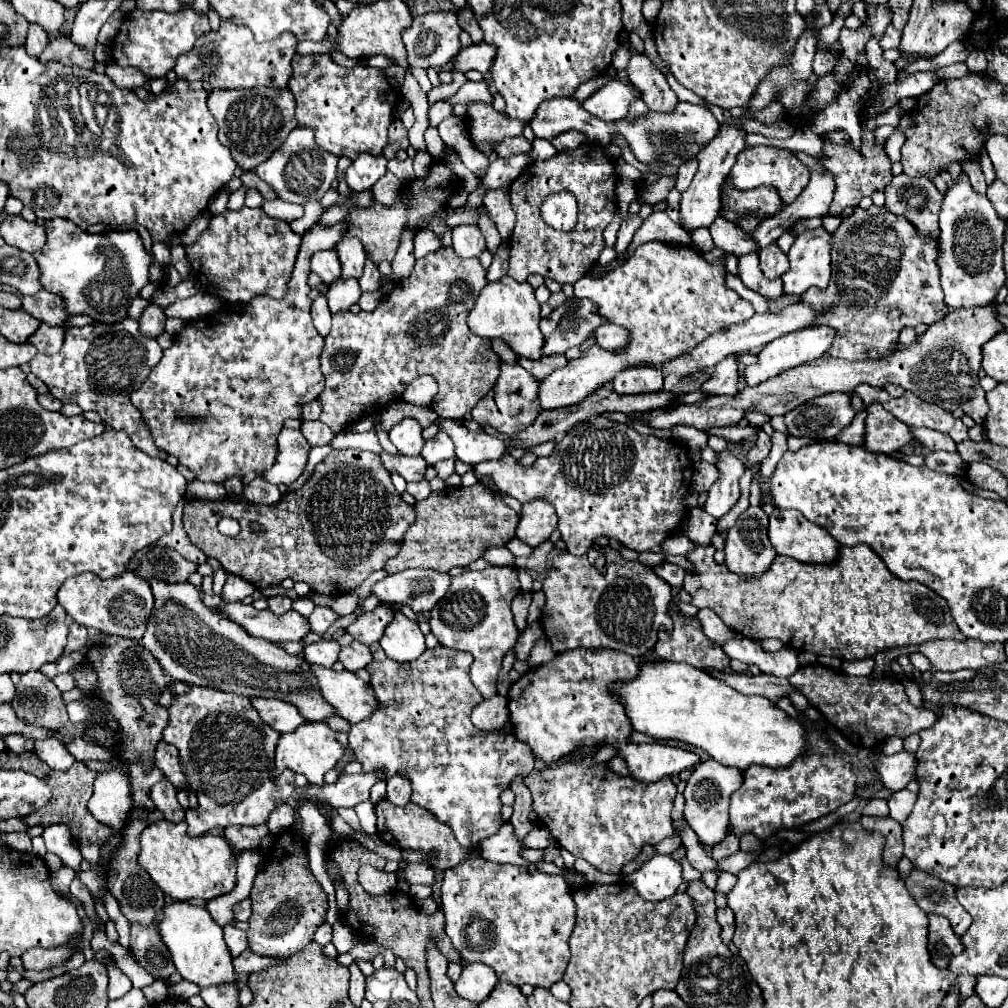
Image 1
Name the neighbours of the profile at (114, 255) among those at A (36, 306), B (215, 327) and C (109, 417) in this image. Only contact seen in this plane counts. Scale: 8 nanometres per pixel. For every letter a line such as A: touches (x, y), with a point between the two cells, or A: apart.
A: touches (61, 298)
B: apart
C: touches (111, 322)

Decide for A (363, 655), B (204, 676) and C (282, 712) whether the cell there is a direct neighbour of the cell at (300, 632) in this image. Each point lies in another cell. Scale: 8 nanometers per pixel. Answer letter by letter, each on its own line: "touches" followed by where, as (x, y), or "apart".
A: apart
B: touches (246, 629)
C: apart

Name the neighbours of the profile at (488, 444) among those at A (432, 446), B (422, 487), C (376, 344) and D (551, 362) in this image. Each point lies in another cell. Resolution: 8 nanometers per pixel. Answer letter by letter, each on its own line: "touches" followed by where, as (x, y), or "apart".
A: touches (451, 440)
B: apart
C: touches (453, 420)
D: apart

